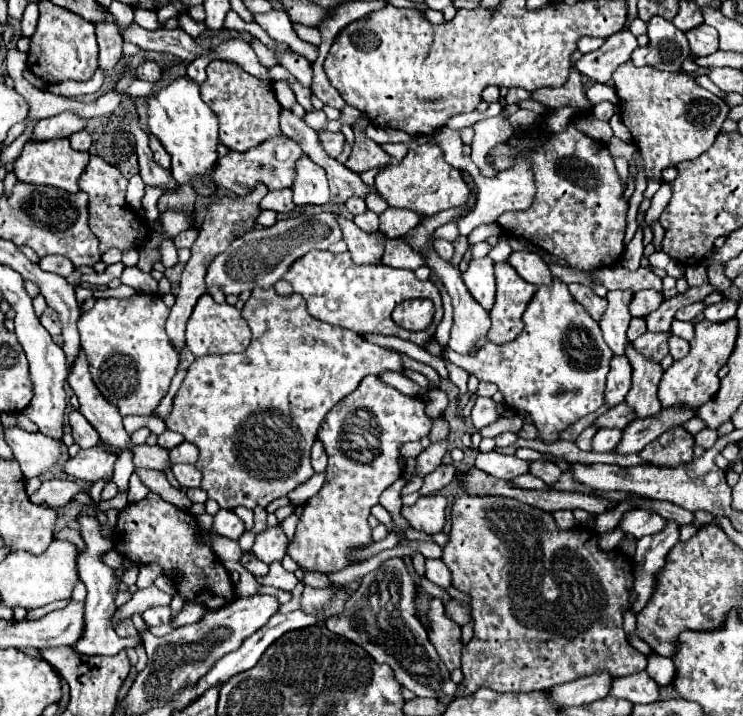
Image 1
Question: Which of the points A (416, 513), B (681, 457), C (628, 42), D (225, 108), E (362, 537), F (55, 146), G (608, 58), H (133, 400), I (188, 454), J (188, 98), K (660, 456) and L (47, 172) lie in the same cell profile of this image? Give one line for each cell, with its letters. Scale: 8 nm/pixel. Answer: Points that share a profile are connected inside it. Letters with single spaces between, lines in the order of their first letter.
A
B K
C G
D
E
F L
H
I
J

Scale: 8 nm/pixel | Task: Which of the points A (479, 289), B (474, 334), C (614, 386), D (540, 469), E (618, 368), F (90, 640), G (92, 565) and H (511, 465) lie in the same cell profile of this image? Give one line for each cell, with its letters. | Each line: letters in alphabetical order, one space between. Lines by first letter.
A
B
C E
D
F G
H

